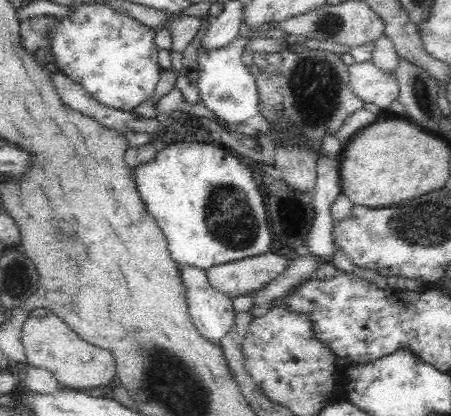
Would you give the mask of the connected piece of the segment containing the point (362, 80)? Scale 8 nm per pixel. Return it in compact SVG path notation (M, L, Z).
M370 61L348 66L348 84L364 105L372 103L381 110L390 107L393 100L399 97L395 76L380 71Z

